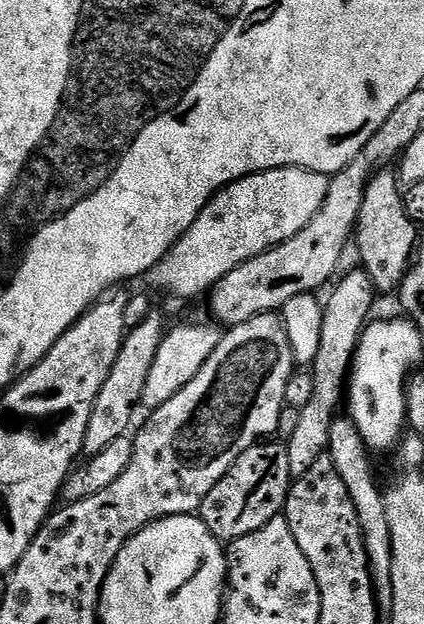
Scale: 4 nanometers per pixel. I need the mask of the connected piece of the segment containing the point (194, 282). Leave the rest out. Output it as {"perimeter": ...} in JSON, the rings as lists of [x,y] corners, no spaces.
{"perimeter":[[[268,169],[233,181],[203,207],[199,219],[175,247],[147,274],[147,281],[173,297],[201,297],[235,267],[299,235],[315,219],[327,199],[330,178],[306,169]]]}

